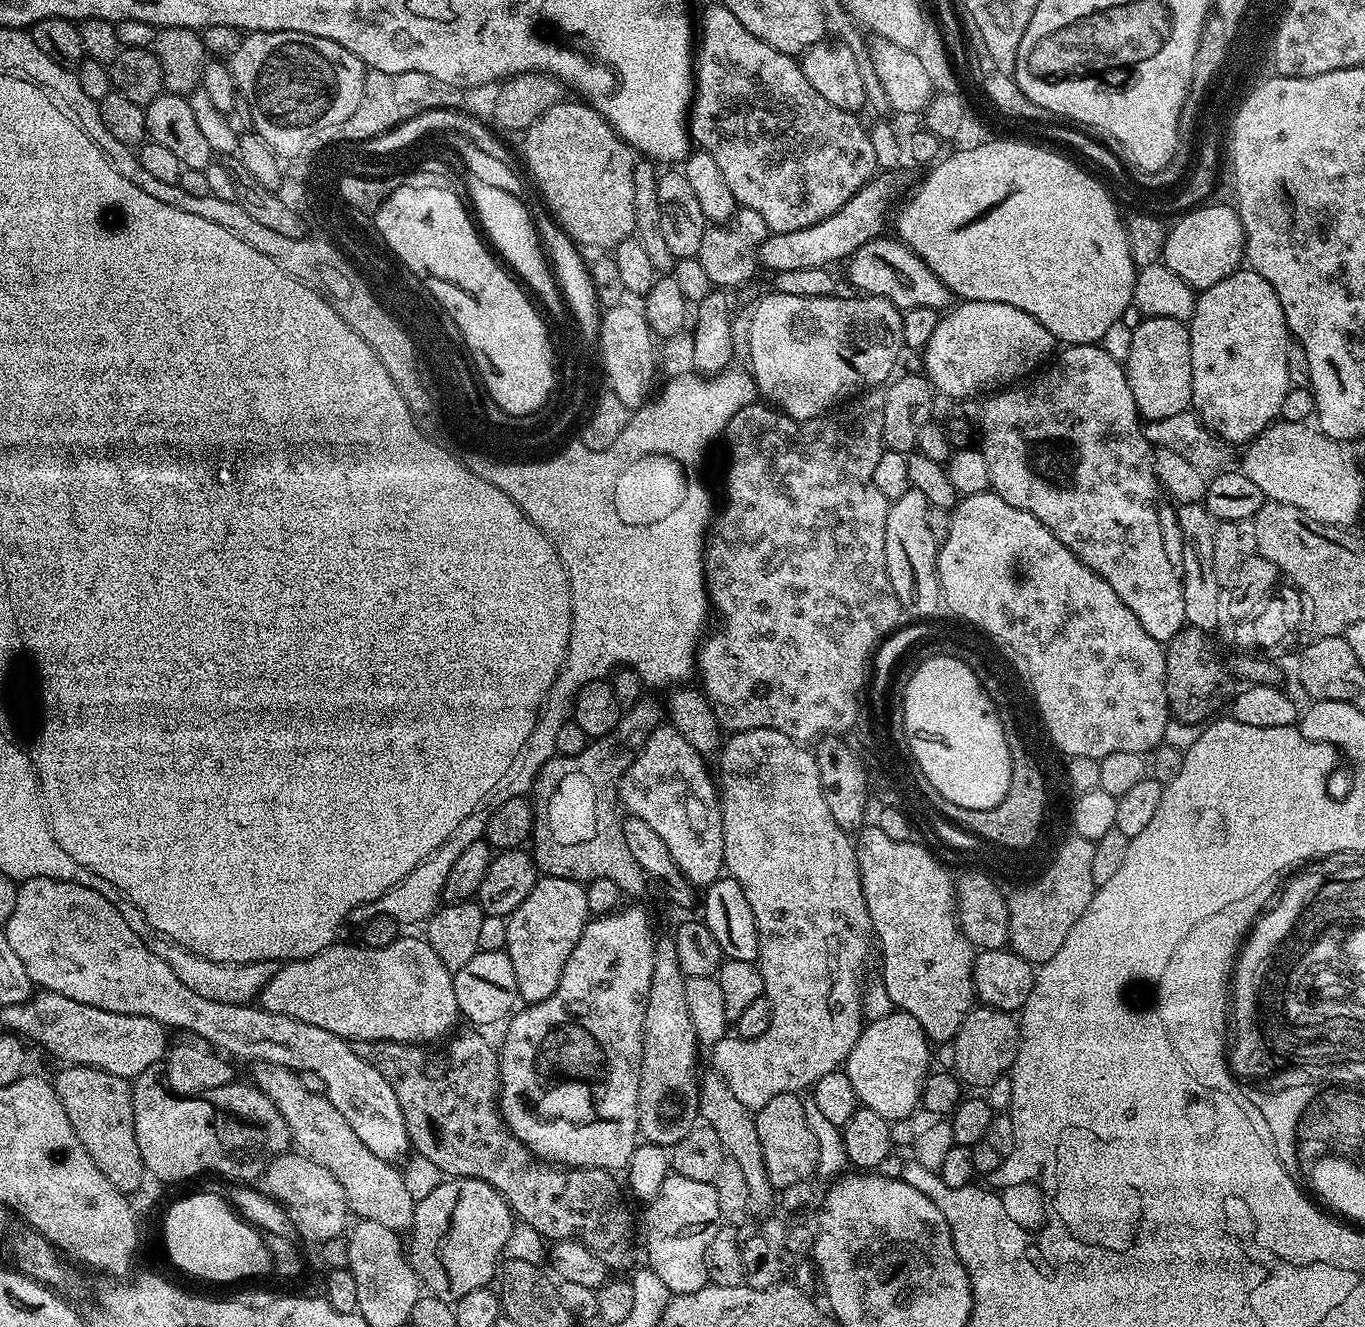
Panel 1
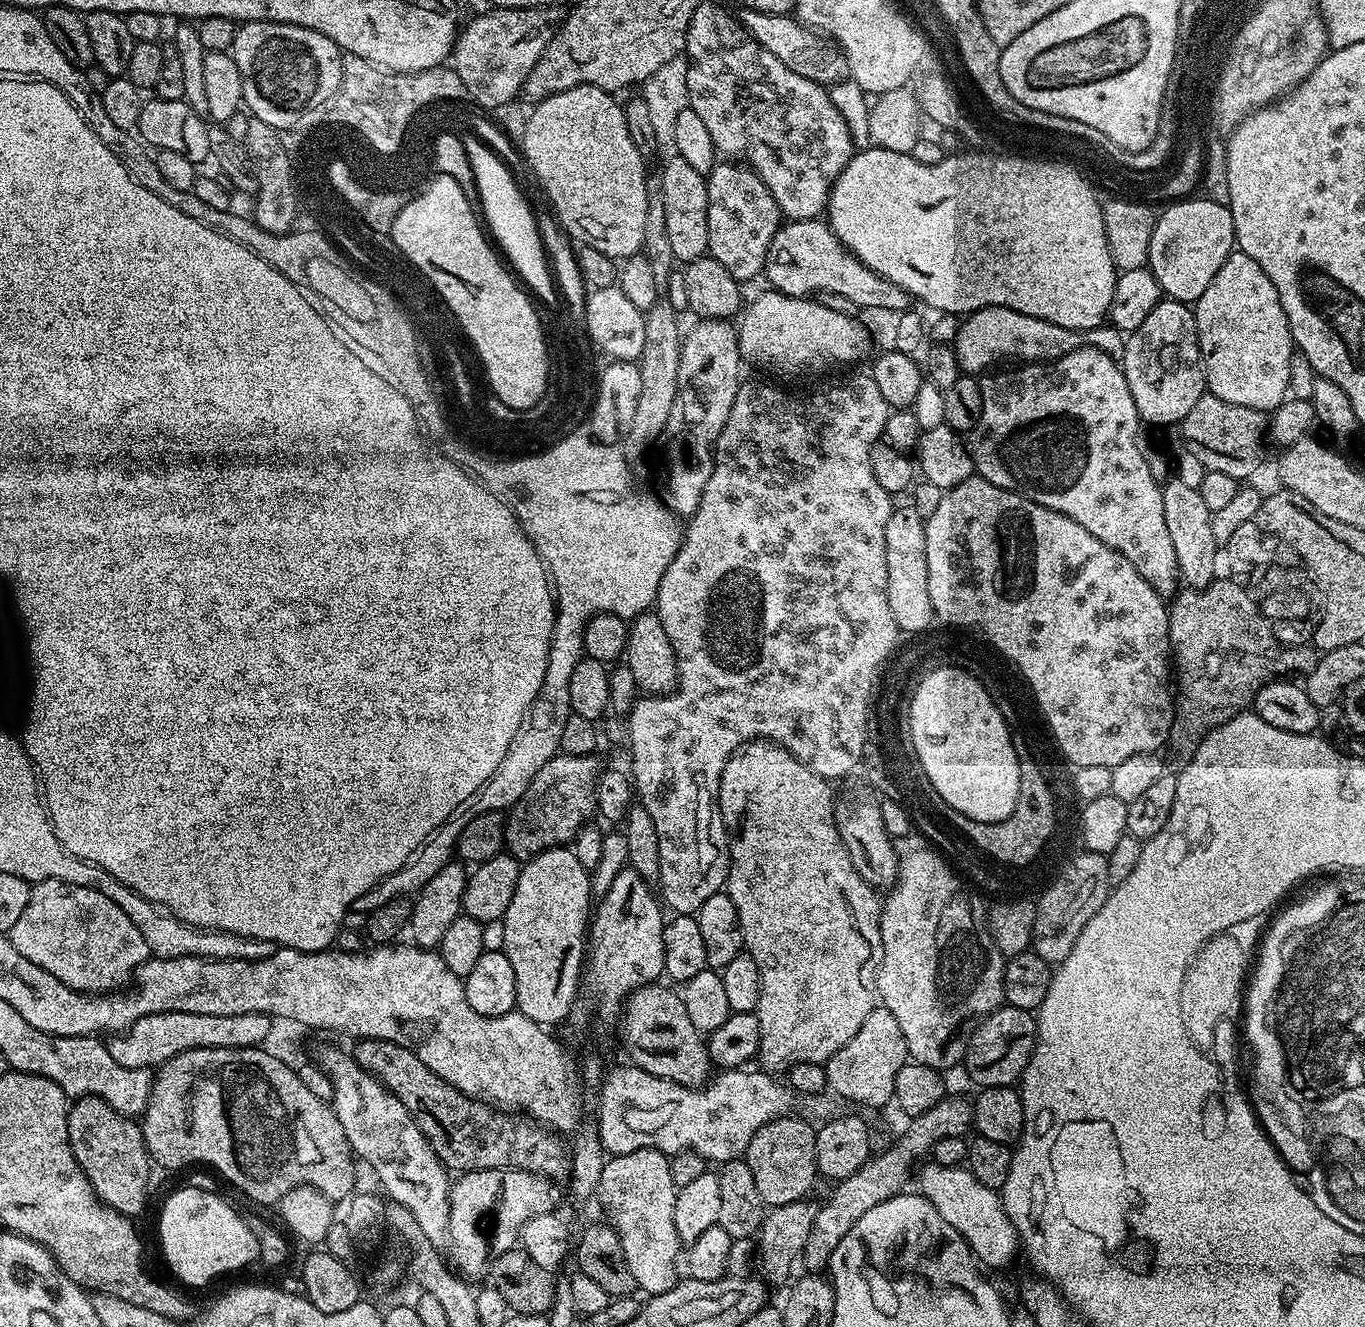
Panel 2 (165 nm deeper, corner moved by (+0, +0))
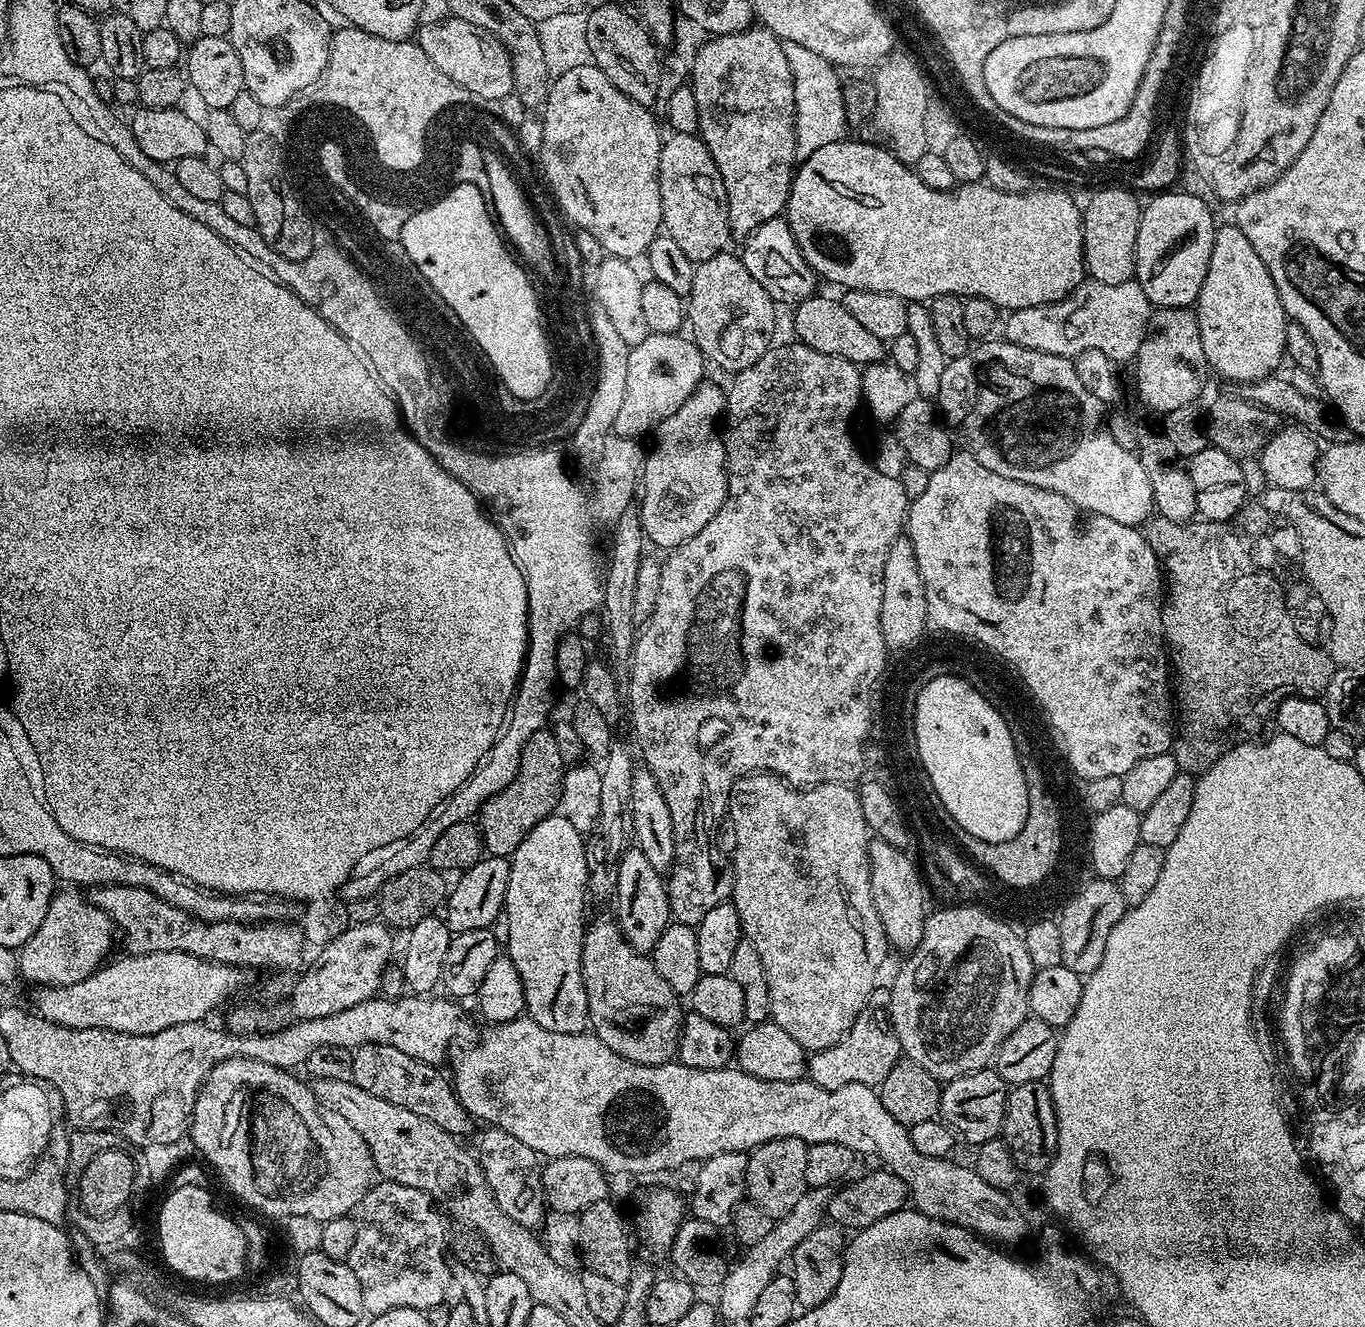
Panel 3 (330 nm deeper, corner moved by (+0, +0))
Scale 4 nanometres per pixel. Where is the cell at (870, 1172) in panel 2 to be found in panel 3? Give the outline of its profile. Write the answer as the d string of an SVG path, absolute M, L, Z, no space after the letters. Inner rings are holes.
M994 1068L959 1076L941 1087L939 1117L971 1146L979 1146L1001 1135L1008 1093L1008 1085Z

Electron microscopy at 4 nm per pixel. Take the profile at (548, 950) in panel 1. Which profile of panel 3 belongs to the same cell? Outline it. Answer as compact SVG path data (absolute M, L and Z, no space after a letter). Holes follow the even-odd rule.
M561 814L547 816L545 820L538 822L538 826L534 826L534 830L530 830L530 834L526 834L526 838L522 838L522 842L516 848L516 853L510 857L510 882L506 886L506 898L504 899L503 912L510 922L510 938L506 945L506 954L514 962L514 967L516 967L518 975L522 978L524 1006L527 1015L534 1022L538 1022L538 1026L558 1034L578 1034L585 1031L590 1024L586 986L582 978L582 946L584 945L584 929L586 927L586 919L584 920L584 898L586 899L589 895L585 843L585 837L581 832L576 830L574 824L568 822Z

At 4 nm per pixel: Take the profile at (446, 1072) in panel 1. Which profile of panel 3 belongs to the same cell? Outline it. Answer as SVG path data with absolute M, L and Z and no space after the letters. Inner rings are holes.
M367 1044L355 1049L352 1065L354 1074L351 1080L362 1086L366 1094L374 1094L374 1098L386 1098L386 1102L394 1102L394 1106L406 1106L406 1110L414 1110L414 1114L434 1122L434 1126L442 1126L442 1130L454 1137L464 1138L467 1134L470 1123L468 1111L460 1105L453 1081L449 1077L447 1080L437 1065L410 1058L410 1054L402 1054L402 1050L394 1046L381 1044Z

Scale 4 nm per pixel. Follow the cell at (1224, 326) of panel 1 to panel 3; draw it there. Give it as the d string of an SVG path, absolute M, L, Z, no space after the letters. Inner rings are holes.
M1235 222L1221 223L1216 230L1214 250L1210 250L1210 266L1206 270L1206 282L1202 282L1202 290L1194 305L1198 330L1202 334L1202 350L1206 350L1209 369L1228 380L1237 380L1240 386L1253 384L1273 375L1280 363L1285 363L1286 326L1290 323L1282 298L1278 294L1278 286L1274 286L1274 278L1270 278L1270 270L1266 270L1266 262L1258 258L1254 246L1242 234Z

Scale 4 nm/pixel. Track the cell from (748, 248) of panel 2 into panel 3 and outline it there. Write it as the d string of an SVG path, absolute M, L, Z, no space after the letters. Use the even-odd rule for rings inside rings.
M753 26L744 32L735 32L725 36L712 36L696 52L696 57L690 60L690 87L694 90L694 98L698 101L698 118L700 119L701 140L710 150L710 158L714 158L714 166L718 166L718 174L722 174L722 182L726 186L726 198L728 199L728 221L733 237L746 238L751 232L755 232L762 222L770 222L770 218L781 215L788 207L788 190L792 187L794 165L797 163L795 152L795 86L790 65L786 62L786 53L780 45L779 38L769 28Z

